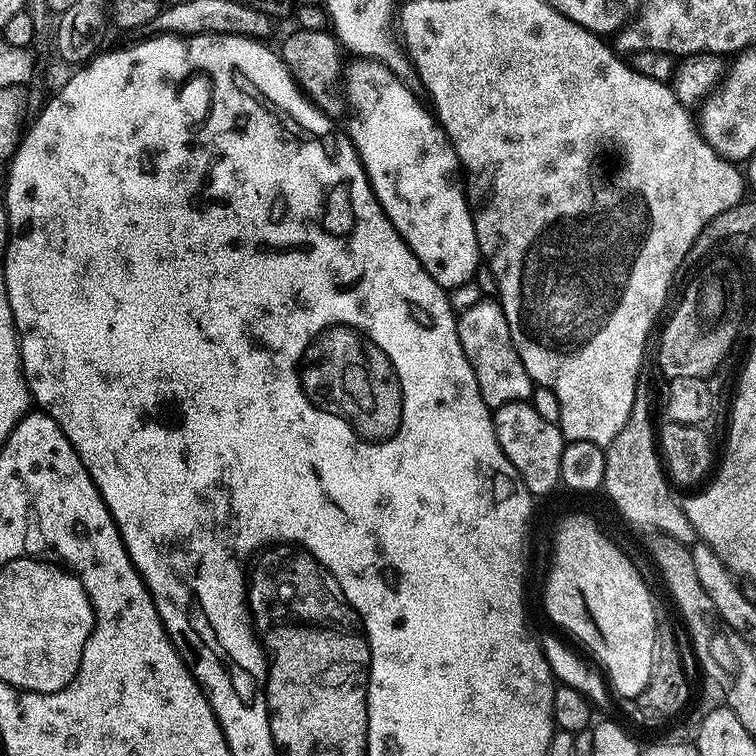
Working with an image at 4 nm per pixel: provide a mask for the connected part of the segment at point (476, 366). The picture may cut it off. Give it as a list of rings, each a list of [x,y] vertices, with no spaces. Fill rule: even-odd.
[[[496,298],[479,299],[464,313],[459,313],[456,329],[462,350],[474,370],[474,378],[478,378],[478,390],[486,406],[495,410],[504,404],[531,401],[534,385],[530,374],[526,374],[526,366],[522,366],[522,358],[518,358],[518,350],[512,345],[504,307]]]

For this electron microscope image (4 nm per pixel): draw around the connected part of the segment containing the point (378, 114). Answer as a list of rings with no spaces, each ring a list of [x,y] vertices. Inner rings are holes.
[[[361,59],[353,68],[351,65],[346,78],[346,90],[352,121],[346,125],[346,131],[394,230],[398,230],[418,262],[422,262],[426,274],[430,274],[438,286],[453,290],[463,284],[471,285],[476,269],[482,264],[472,210],[468,206],[466,184],[454,146],[448,141],[448,135],[434,119],[433,113],[425,105],[424,109],[419,98],[407,87],[409,85],[405,81],[399,80],[391,70],[375,61]]]

